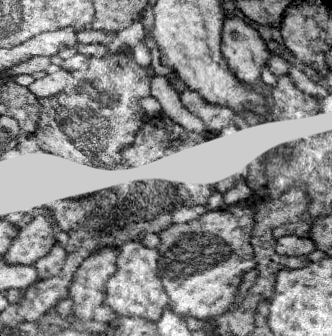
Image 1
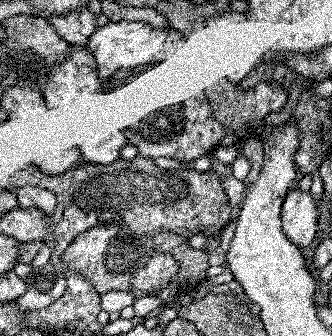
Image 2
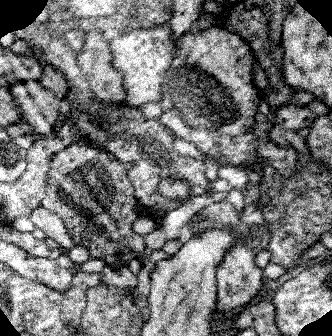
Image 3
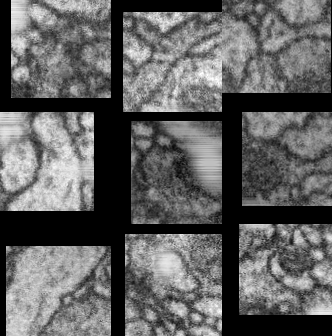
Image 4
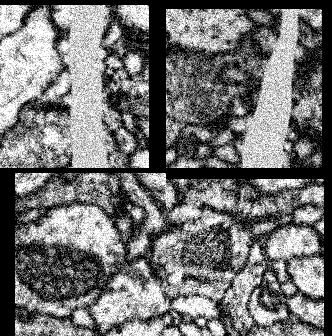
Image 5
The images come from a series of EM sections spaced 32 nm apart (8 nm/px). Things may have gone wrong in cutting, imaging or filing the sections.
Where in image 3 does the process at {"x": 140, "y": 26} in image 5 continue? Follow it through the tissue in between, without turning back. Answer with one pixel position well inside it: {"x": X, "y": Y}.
{"x": 178, "y": 190}

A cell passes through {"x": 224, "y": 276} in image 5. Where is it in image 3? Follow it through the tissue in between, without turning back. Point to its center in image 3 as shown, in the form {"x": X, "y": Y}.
{"x": 89, "y": 191}

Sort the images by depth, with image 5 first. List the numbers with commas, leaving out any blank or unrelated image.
5, 3, 1, 4, 2

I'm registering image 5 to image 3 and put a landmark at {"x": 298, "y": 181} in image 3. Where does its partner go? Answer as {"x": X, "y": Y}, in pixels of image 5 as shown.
{"x": 205, "y": 77}

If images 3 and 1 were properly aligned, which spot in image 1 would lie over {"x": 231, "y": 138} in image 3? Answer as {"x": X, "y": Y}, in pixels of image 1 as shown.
{"x": 232, "y": 227}

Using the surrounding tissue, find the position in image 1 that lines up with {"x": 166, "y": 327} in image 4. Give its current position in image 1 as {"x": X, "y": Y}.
{"x": 64, "y": 44}

